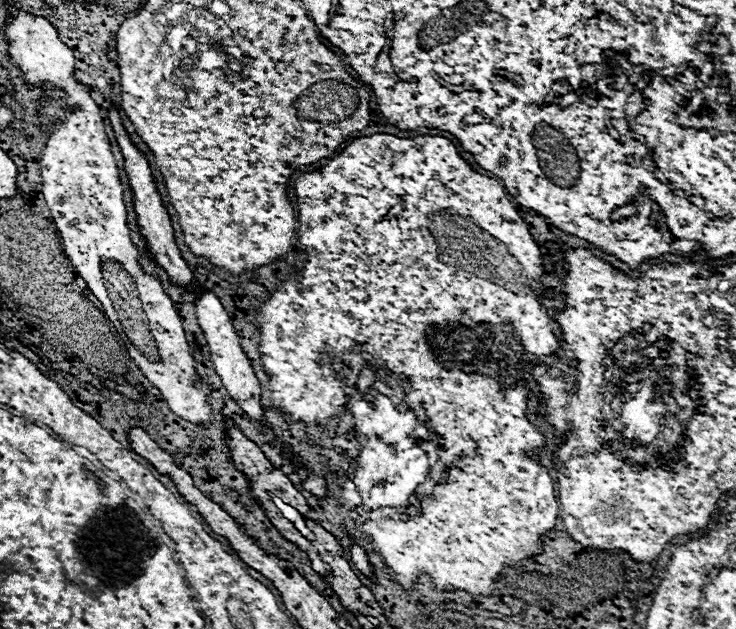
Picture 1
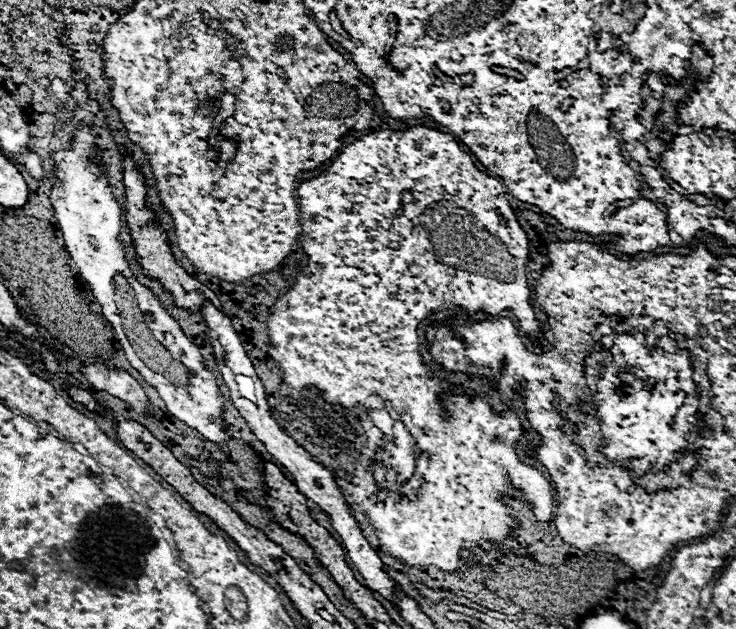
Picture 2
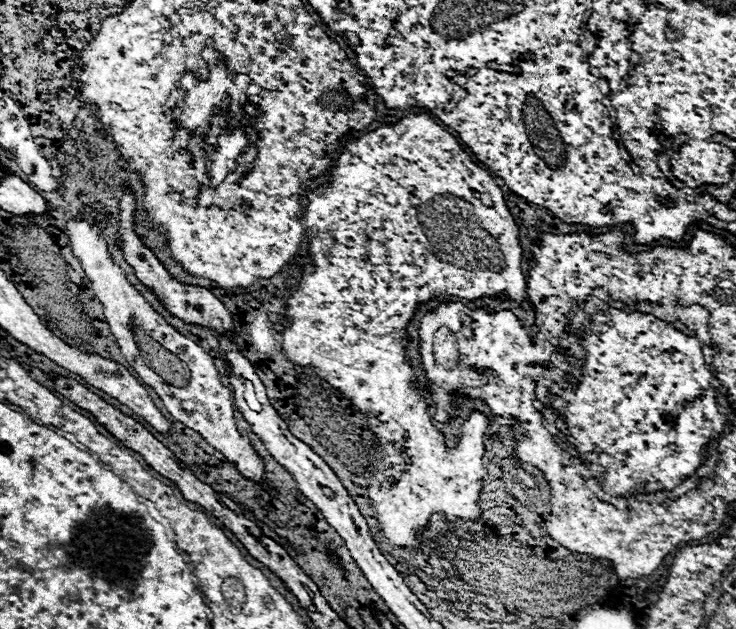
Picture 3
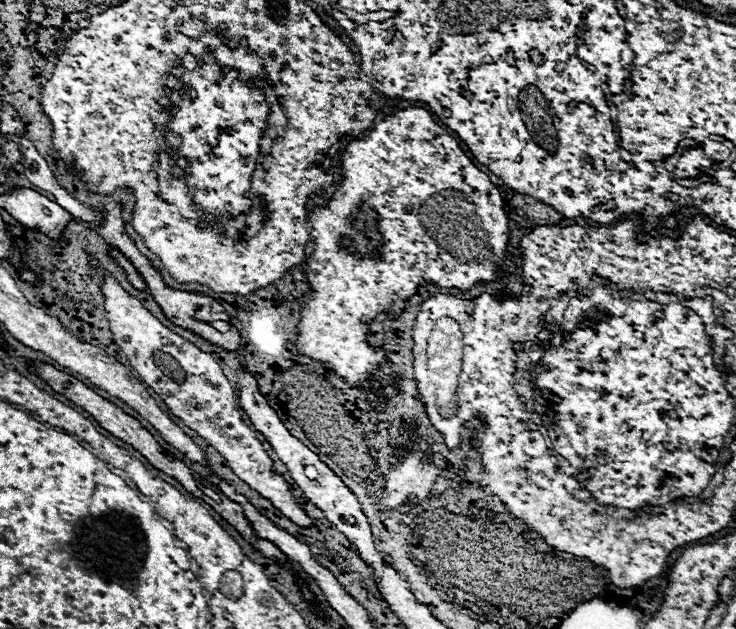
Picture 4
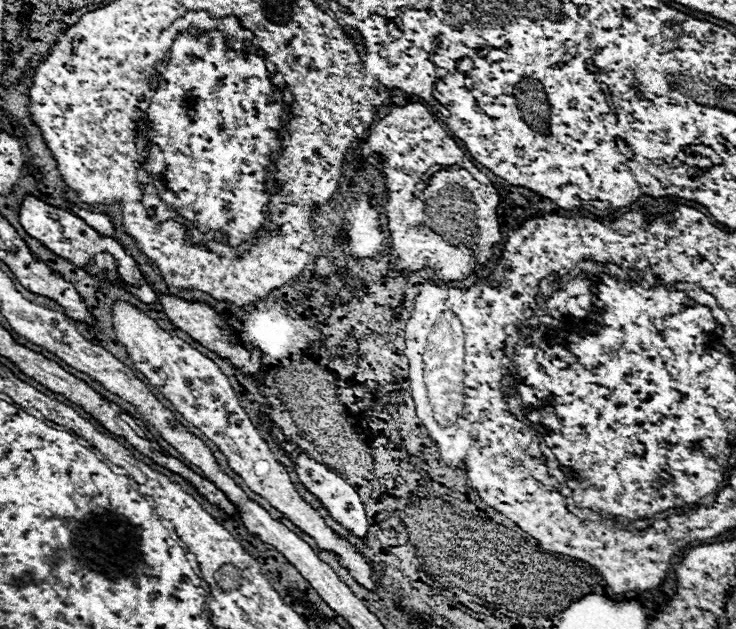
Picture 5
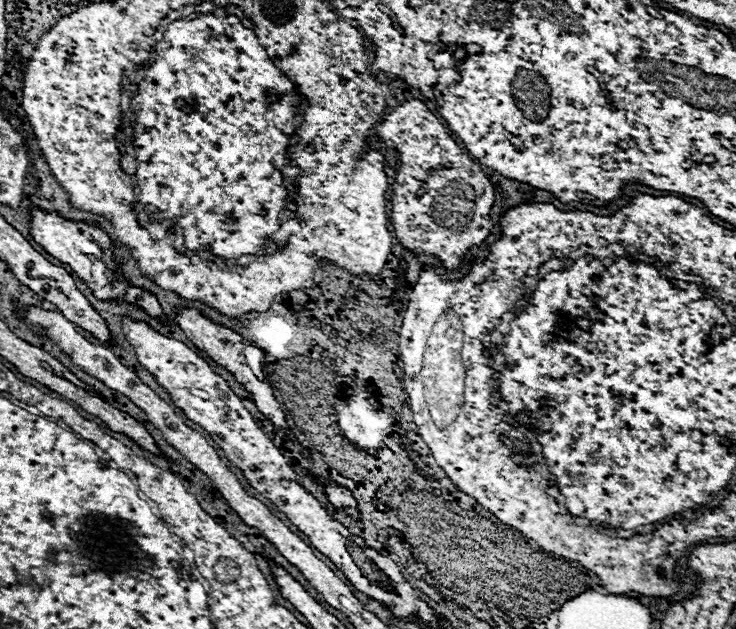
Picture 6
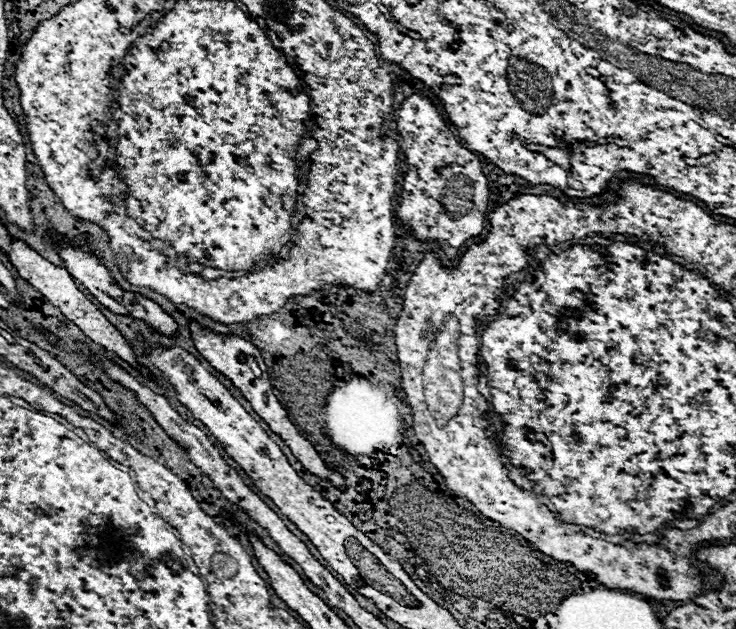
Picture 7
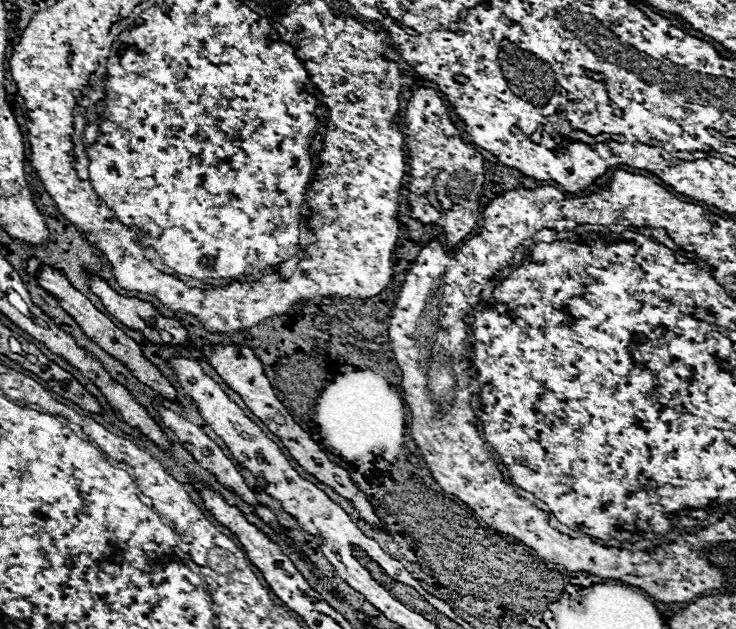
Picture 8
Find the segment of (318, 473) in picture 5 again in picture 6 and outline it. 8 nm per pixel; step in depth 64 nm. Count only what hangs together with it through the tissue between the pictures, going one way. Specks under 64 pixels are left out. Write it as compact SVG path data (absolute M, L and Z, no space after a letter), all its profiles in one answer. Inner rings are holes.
M320 484L320 486L322 486L322 488L326 488L328 498L330 498L330 502L332 502L336 508L346 506L346 508L348 508L348 516L352 516L352 518L356 518L356 516L358 516L356 500L352 498L352 494L350 494L350 492L348 492L344 486L340 486L340 484L332 484L332 486Z

